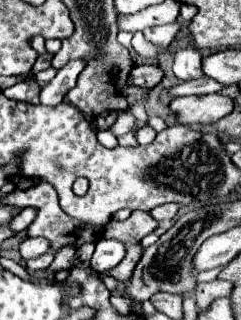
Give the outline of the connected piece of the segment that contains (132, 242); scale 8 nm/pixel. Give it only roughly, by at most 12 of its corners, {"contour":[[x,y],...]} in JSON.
{"contour":[[133,211],[127,221],[109,221],[105,239],[125,243],[125,257],[111,277],[125,283],[143,251],[141,237],[157,221],[145,211]]}

